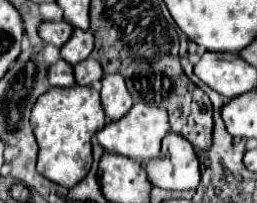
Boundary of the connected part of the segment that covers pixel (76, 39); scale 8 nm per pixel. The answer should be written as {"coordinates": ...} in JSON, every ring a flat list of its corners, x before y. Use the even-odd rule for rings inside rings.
{"coordinates":[[74,29,72,37,68,39,68,43,62,45,60,55,70,65,76,65,78,61,82,61,82,59,86,59,90,55,92,47,94,47,92,33,90,31,82,31,82,29]]}

